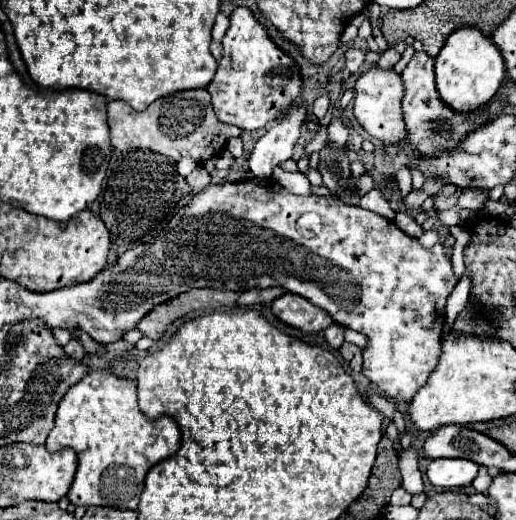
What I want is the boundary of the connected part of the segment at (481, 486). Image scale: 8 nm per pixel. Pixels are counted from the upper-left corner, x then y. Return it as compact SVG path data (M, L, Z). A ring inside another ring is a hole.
M481 466L481 472L477 474L477 478L473 480L473 488L477 490L477 492L481 492L481 494L487 494L487 490L489 490L489 486L491 486L491 482L493 482L493 478L485 472L485 468Z

